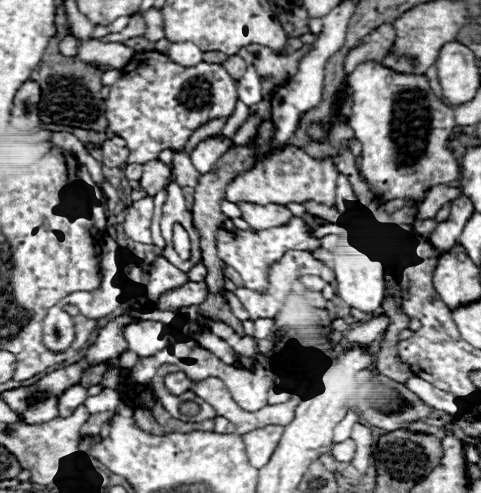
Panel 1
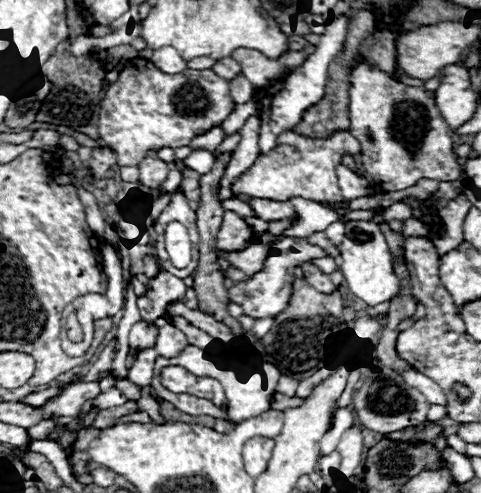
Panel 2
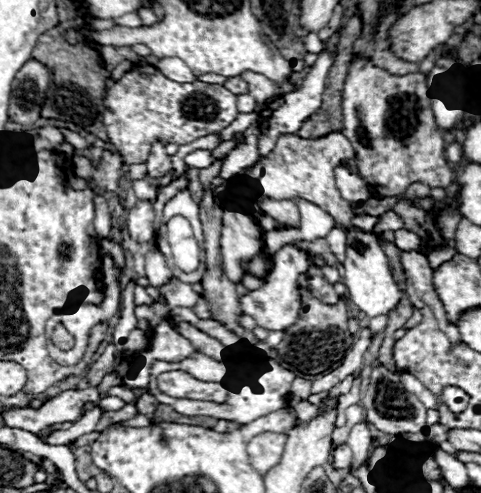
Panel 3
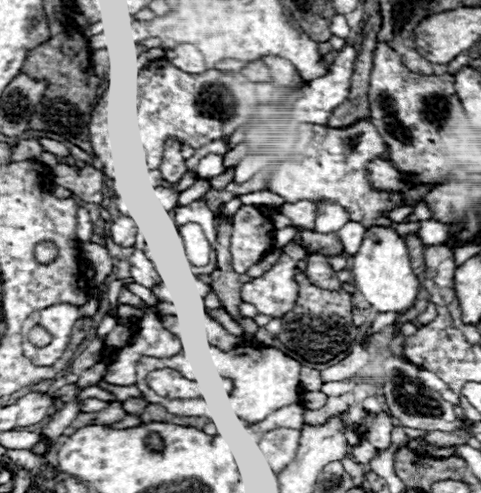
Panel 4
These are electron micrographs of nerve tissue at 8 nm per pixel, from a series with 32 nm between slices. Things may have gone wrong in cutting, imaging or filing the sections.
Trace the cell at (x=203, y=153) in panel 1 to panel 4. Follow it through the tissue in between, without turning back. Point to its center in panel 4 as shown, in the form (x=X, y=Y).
(x=213, y=165)

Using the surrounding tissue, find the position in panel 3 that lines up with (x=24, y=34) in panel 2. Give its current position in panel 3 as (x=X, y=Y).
(x=10, y=19)

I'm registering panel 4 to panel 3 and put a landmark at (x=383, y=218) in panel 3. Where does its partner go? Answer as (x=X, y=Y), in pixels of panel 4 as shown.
(x=414, y=208)

